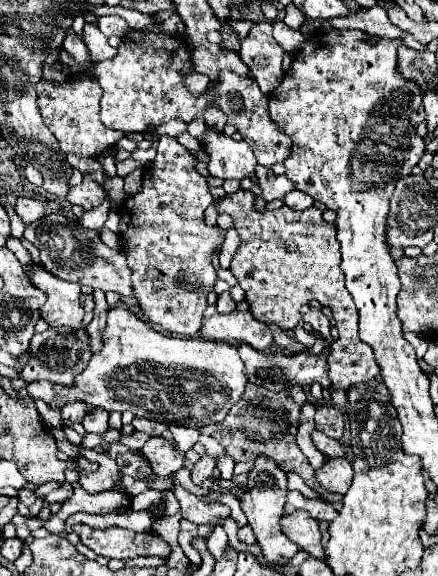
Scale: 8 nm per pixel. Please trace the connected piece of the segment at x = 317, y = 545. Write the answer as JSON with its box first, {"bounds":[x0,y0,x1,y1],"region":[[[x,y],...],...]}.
{"bounds":[281,512,325,560],"region":[[[307,512],[285,514],[281,520],[281,530],[309,556],[313,556],[317,560],[325,560],[325,550],[321,546],[319,522],[311,514],[307,514]]]}

